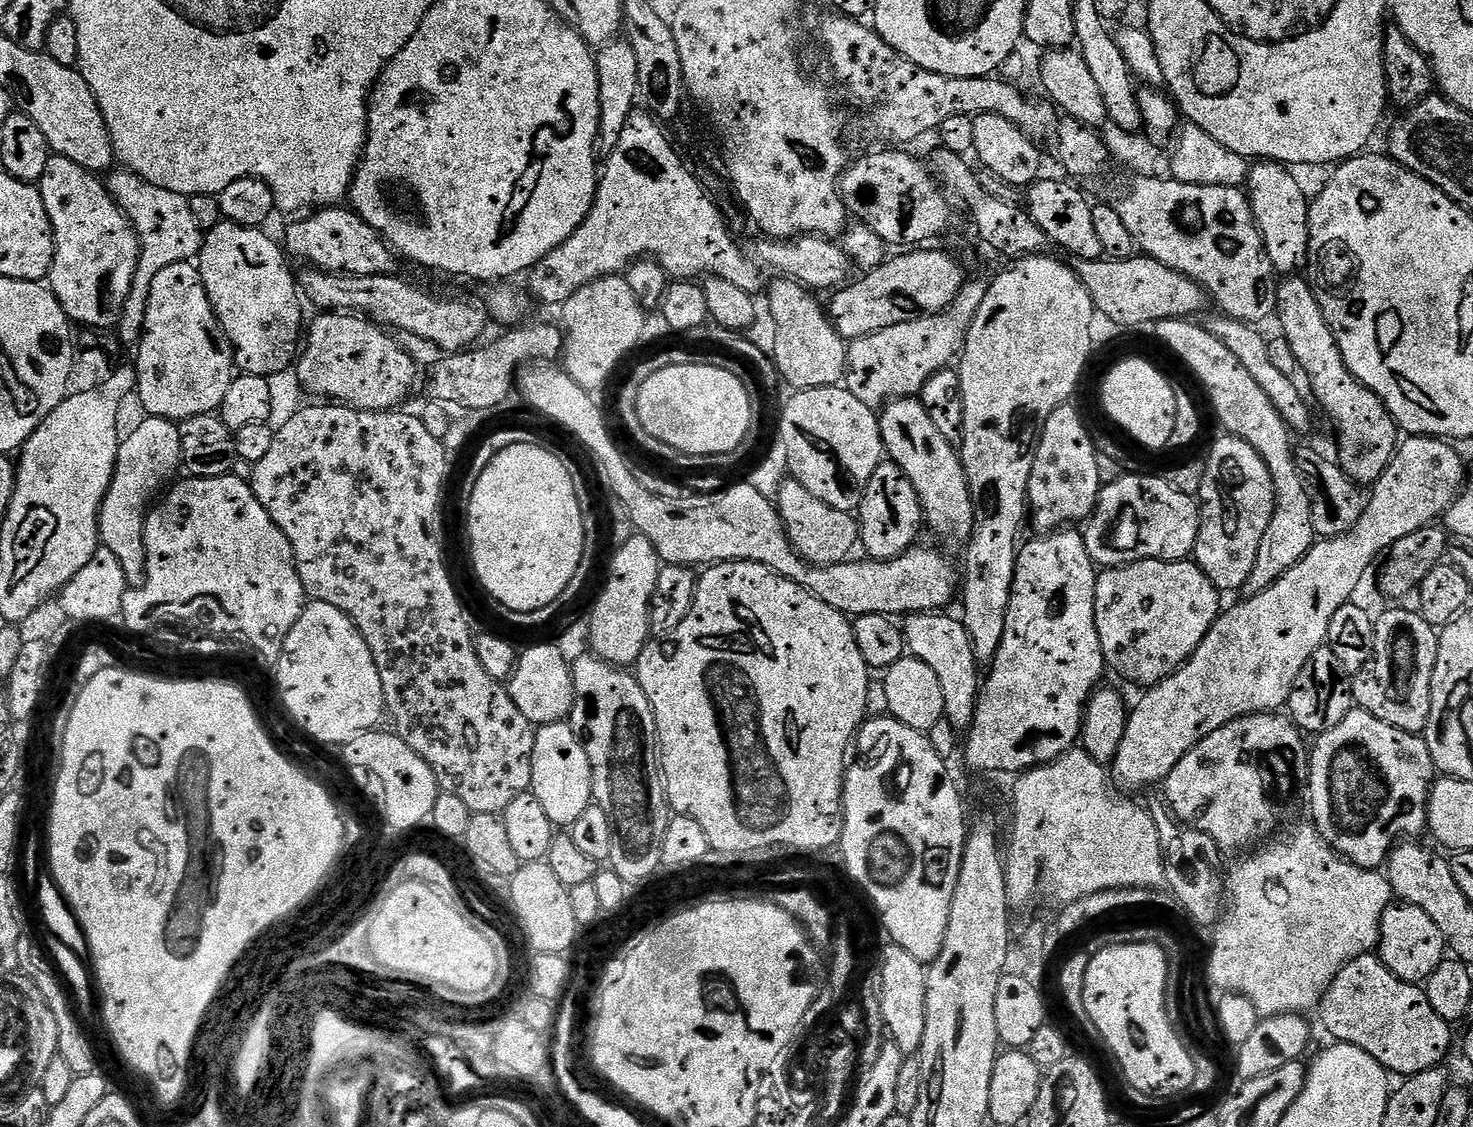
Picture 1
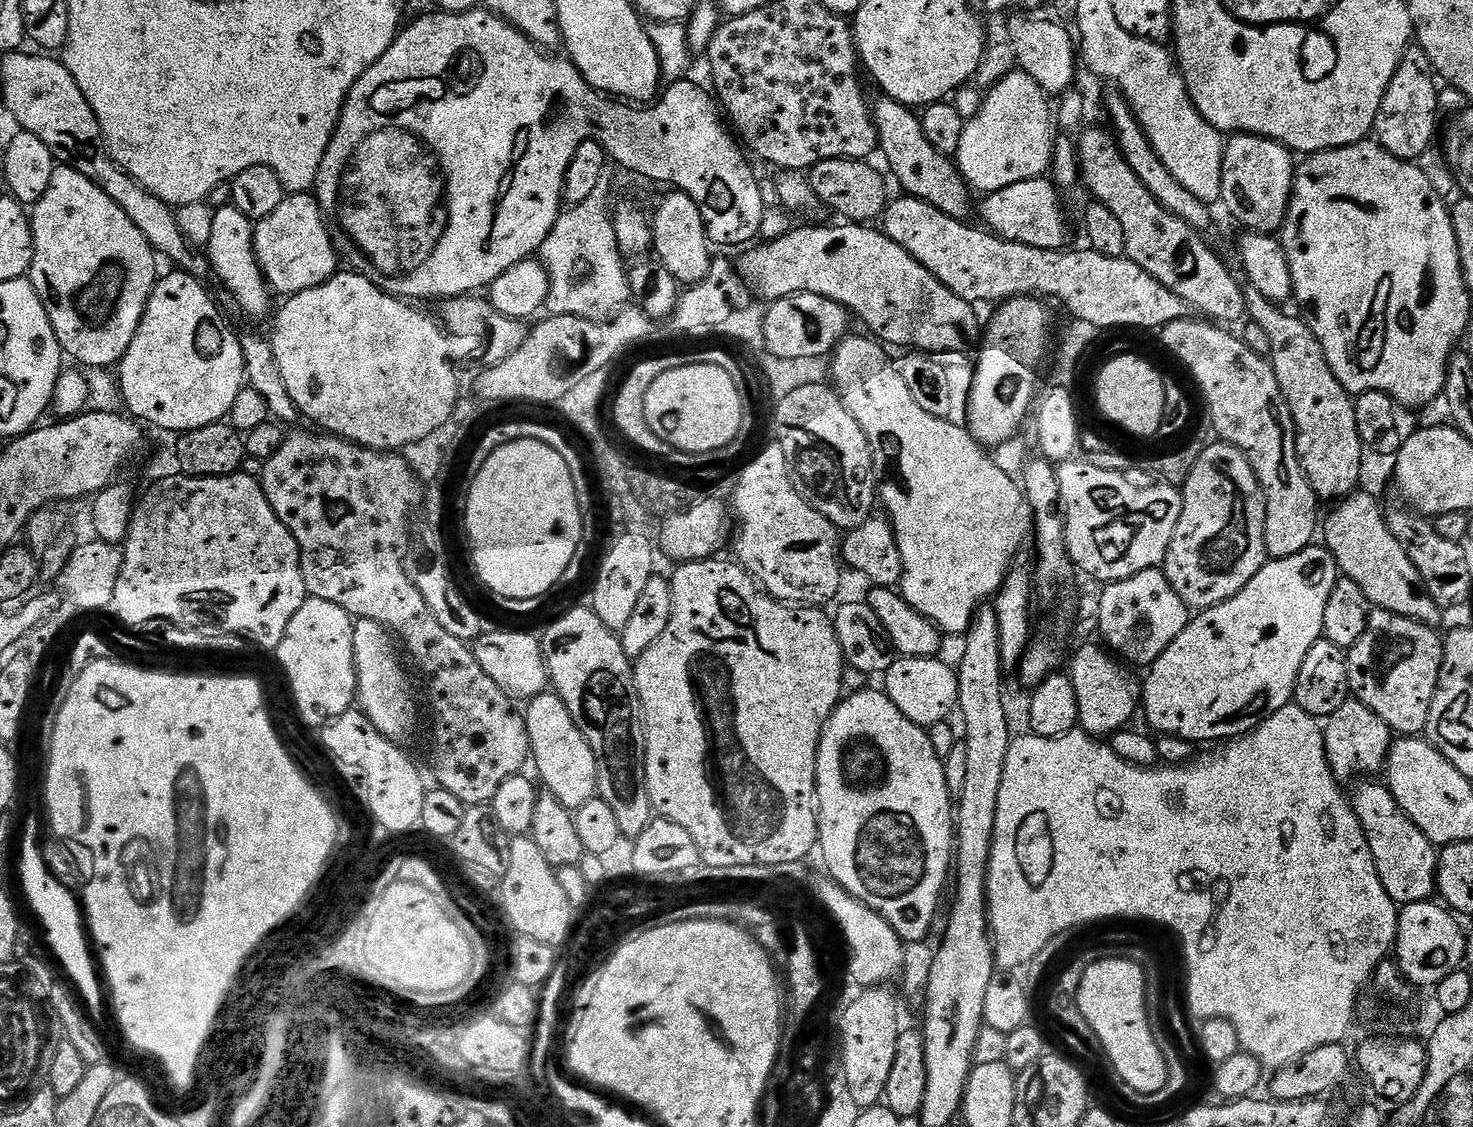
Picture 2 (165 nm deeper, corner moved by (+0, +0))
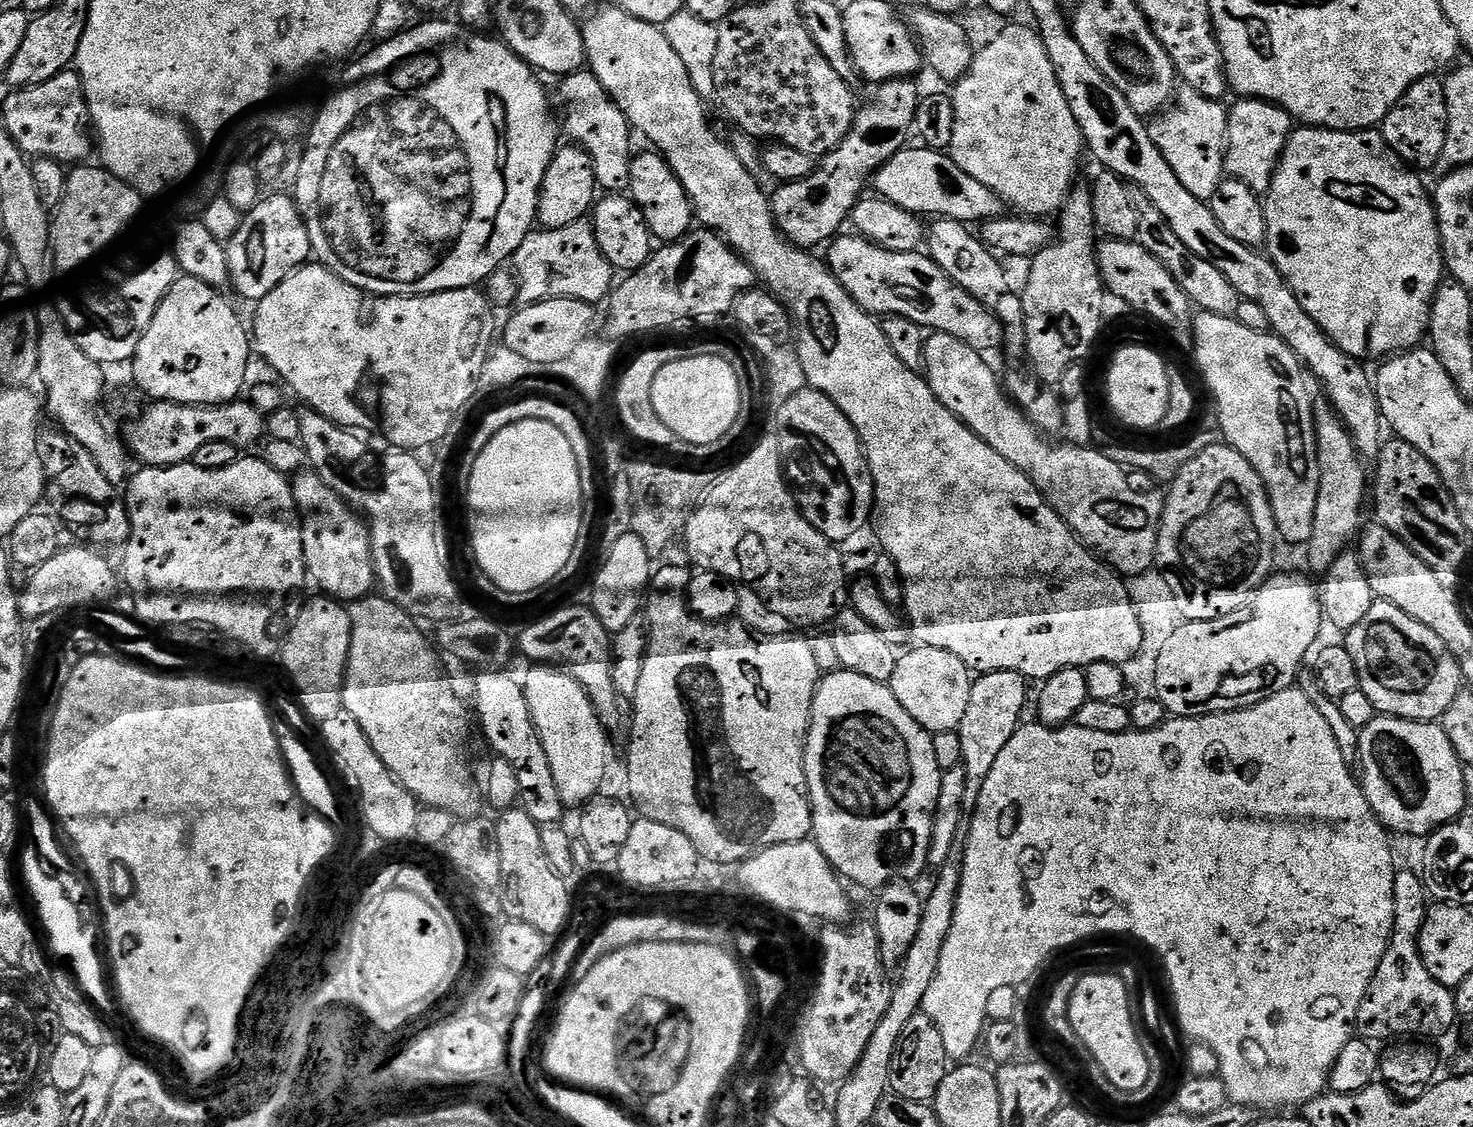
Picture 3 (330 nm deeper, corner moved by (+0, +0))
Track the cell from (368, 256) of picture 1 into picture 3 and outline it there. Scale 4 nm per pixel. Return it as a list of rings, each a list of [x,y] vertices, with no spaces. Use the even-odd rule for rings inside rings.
[[[265,195],[260,203],[255,204],[253,208],[241,219],[240,229],[234,234],[232,240],[227,241],[228,265],[230,266],[231,287],[236,288],[240,296],[245,296],[251,302],[259,302],[270,294],[283,282],[291,272],[298,268],[303,268],[309,263],[312,256],[312,243],[310,234],[304,225],[304,219],[300,216],[300,210],[296,206],[295,199],[288,196],[268,196]]]

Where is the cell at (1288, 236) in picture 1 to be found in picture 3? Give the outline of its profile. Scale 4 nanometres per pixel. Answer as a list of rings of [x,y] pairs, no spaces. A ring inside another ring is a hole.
[[[1240,98],[1236,105],[1228,108],[1228,147],[1224,149],[1224,171],[1229,177],[1242,182],[1257,194],[1267,193],[1272,175],[1280,165],[1280,156],[1289,136],[1294,131],[1294,121],[1285,108],[1277,108],[1275,104],[1269,104],[1263,100]]]

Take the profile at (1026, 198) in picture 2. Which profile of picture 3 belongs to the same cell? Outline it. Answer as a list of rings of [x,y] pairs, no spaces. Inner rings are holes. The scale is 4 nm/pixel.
[[[905,146],[876,171],[875,195],[894,202],[894,206],[902,206],[902,210],[918,217],[956,220],[969,226],[980,226],[986,220],[997,220],[1005,215],[1003,198],[994,194],[990,186],[982,186],[978,178],[970,178],[966,170],[952,161],[947,151],[936,151],[925,146],[912,147]]]

